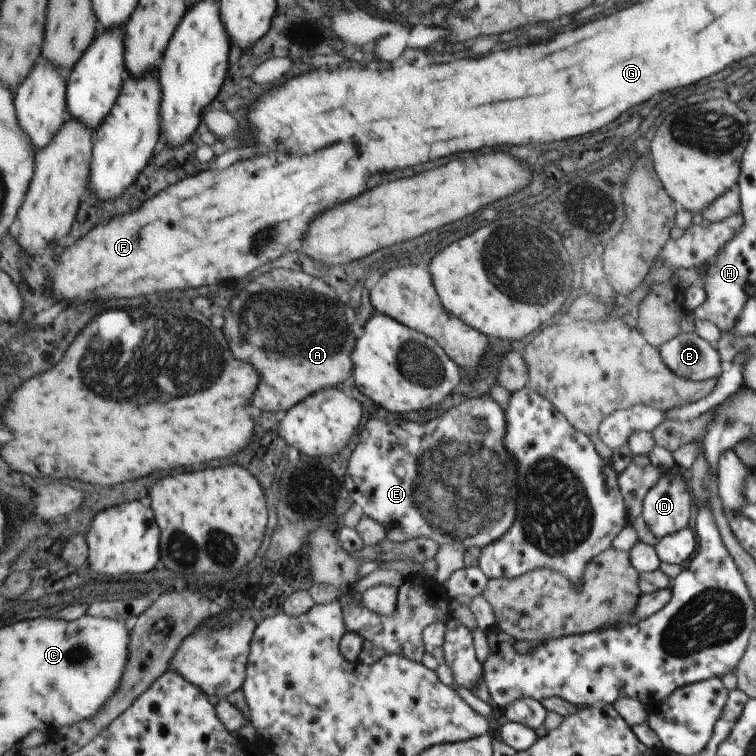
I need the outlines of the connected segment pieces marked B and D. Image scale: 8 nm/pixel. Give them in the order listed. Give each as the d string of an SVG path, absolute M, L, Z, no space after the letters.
M681 332L680 335L669 339L667 343L663 343L659 348L661 360L664 361L668 368L676 373L679 377L687 380L705 380L721 373L720 356L714 344L703 340L697 336L695 332Z
M663 474L642 498L641 518L657 539L687 527L694 508L690 489L675 474Z

